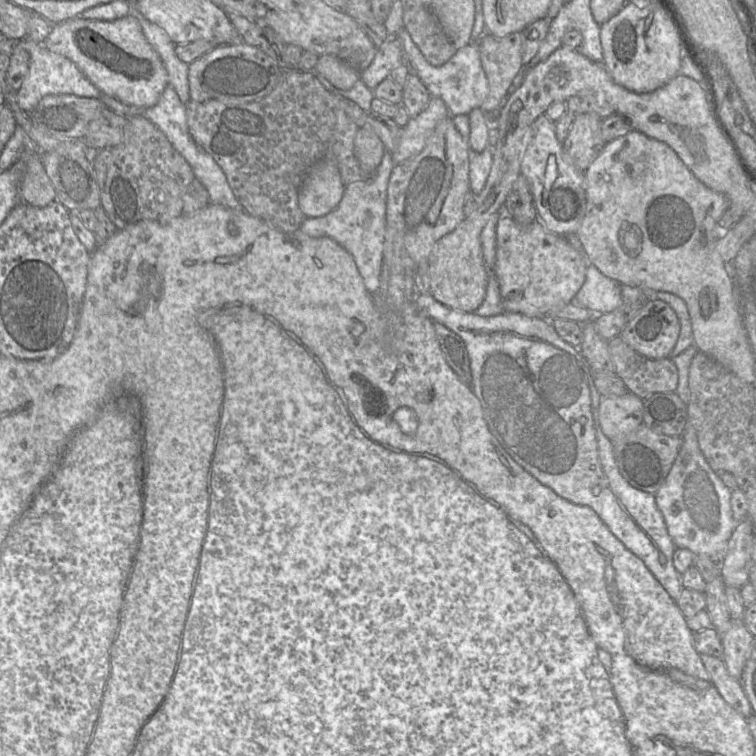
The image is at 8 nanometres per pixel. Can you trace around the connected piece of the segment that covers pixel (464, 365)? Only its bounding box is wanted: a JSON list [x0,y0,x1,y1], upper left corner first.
[434,322,471,386]

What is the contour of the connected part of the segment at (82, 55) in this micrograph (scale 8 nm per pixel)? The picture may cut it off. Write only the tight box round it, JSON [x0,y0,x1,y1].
[43,15,169,109]

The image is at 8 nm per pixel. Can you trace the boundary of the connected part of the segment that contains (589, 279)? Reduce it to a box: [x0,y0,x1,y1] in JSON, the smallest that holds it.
[571,265,623,315]

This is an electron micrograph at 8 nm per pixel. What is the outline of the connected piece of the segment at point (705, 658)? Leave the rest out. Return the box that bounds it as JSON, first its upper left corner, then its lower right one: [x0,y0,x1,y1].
[700,654,753,719]

